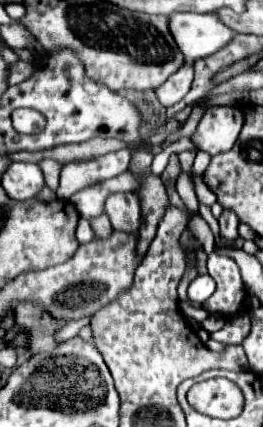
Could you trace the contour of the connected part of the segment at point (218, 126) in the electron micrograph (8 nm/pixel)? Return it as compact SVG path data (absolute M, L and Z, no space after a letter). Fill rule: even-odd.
M212 105L202 115L192 141L200 151L218 155L230 151L244 123L242 105Z

